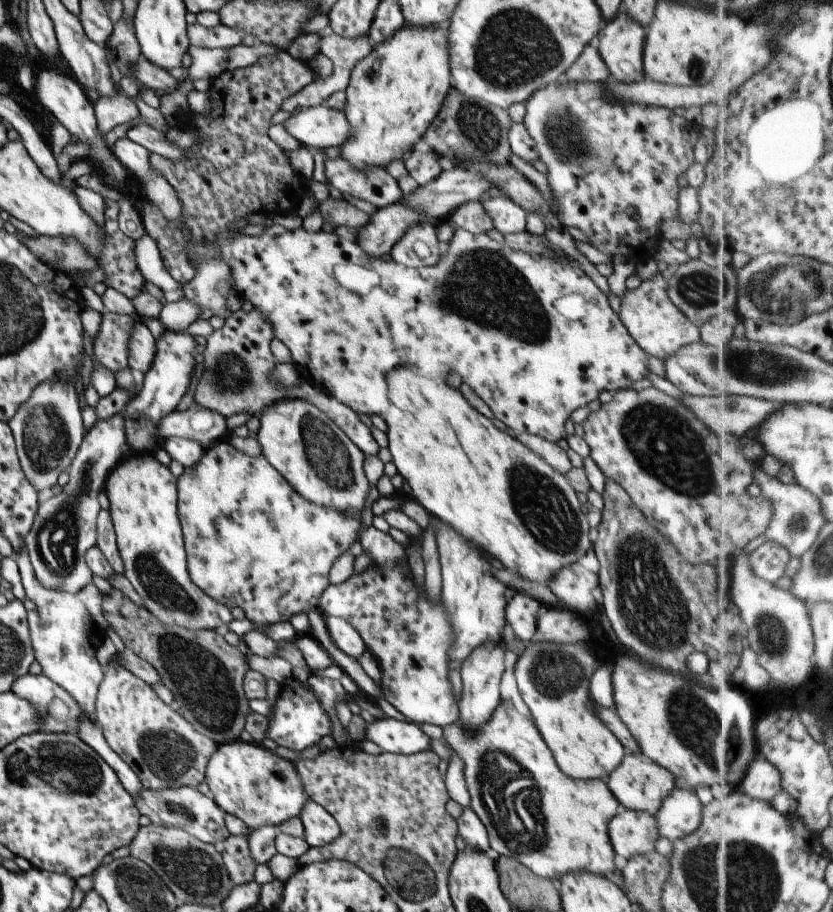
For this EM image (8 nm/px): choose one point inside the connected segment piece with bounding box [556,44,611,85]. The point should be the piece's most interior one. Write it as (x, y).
(589, 66)

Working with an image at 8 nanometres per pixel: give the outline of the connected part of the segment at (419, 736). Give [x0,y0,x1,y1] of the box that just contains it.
[365,717,431,755]

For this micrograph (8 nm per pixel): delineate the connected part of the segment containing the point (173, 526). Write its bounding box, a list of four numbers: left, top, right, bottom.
[106,453,233,630]

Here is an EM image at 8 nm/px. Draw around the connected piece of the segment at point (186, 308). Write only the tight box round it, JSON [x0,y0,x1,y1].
[158,297,203,331]

